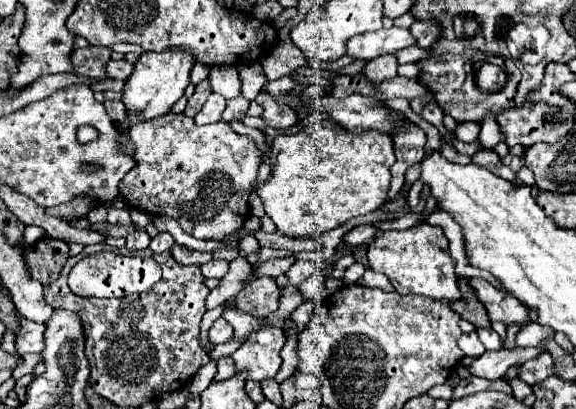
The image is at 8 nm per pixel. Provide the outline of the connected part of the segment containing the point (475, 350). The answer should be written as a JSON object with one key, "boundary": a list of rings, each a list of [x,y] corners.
{"boundary":[[[472,331],[472,333],[464,333],[460,339],[458,339],[458,347],[464,351],[466,357],[480,357],[486,347],[482,345],[482,341],[478,339],[478,333]]]}

